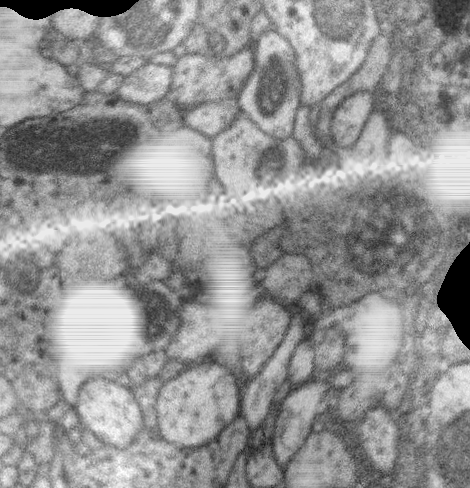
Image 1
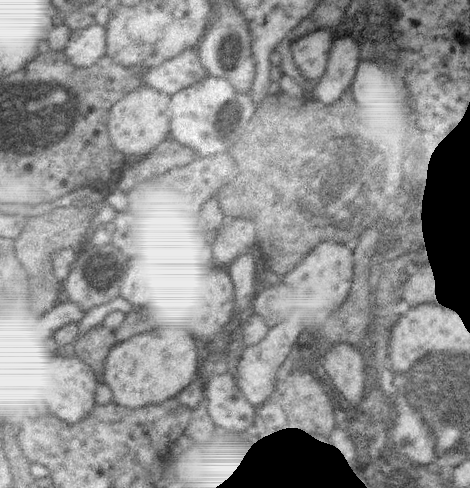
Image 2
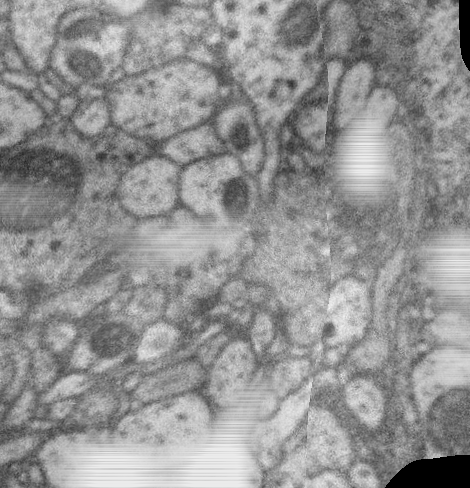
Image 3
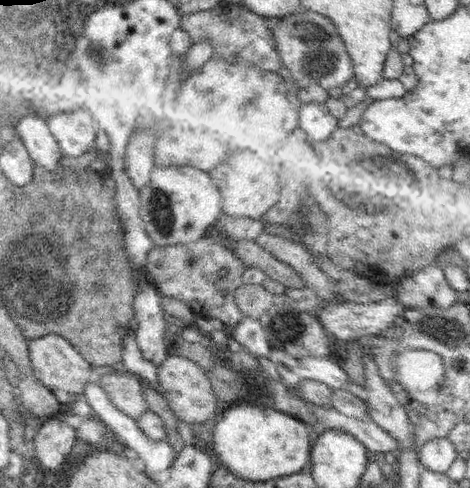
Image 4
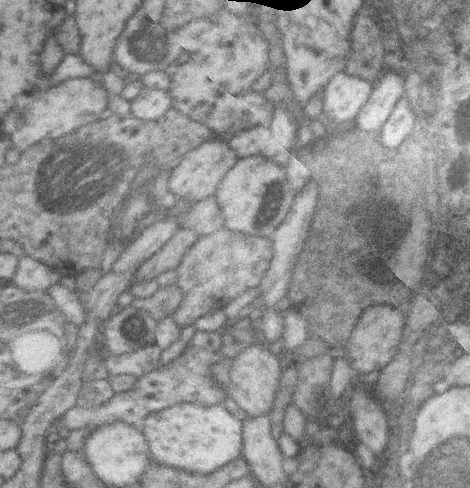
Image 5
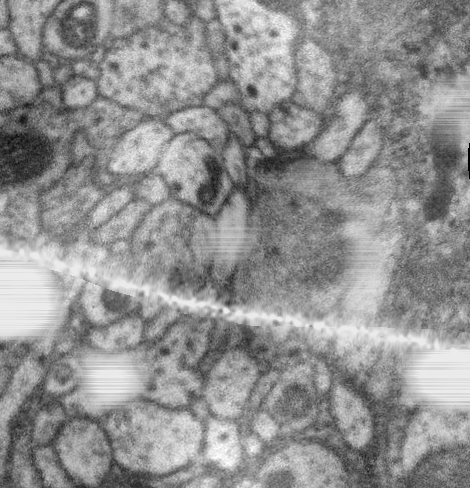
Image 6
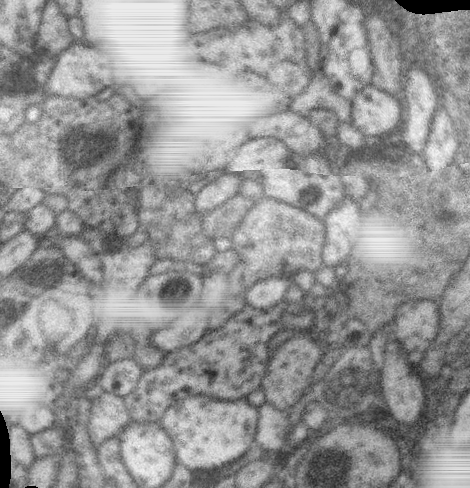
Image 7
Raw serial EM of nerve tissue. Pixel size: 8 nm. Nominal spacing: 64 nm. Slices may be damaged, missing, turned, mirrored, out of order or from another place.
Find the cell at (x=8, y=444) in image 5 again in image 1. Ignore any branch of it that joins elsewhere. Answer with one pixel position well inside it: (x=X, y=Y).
(x=0, y=399)

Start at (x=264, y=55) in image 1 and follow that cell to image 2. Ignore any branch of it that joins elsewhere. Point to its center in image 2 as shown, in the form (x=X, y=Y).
(x=226, y=51)

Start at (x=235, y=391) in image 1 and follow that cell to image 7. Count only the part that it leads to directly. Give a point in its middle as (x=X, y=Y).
(x=208, y=435)

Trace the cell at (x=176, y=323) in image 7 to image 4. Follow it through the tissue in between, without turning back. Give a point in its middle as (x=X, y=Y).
(x=325, y=371)

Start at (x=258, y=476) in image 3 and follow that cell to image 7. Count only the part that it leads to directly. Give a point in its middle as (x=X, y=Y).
(x=272, y=425)

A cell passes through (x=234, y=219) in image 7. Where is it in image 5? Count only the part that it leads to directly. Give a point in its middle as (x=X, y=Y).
(x=172, y=254)

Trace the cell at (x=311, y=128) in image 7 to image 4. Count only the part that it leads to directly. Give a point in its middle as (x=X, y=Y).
(x=172, y=149)

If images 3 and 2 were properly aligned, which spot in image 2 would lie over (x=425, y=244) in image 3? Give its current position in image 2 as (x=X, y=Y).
(x=413, y=206)

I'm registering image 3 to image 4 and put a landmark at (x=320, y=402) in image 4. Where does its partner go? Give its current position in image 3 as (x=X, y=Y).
(x=88, y=408)

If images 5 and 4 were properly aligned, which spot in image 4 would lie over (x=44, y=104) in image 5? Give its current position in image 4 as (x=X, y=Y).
(x=415, y=123)

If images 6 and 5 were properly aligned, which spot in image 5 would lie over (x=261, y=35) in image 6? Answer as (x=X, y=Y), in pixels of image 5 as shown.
(x=315, y=5)

